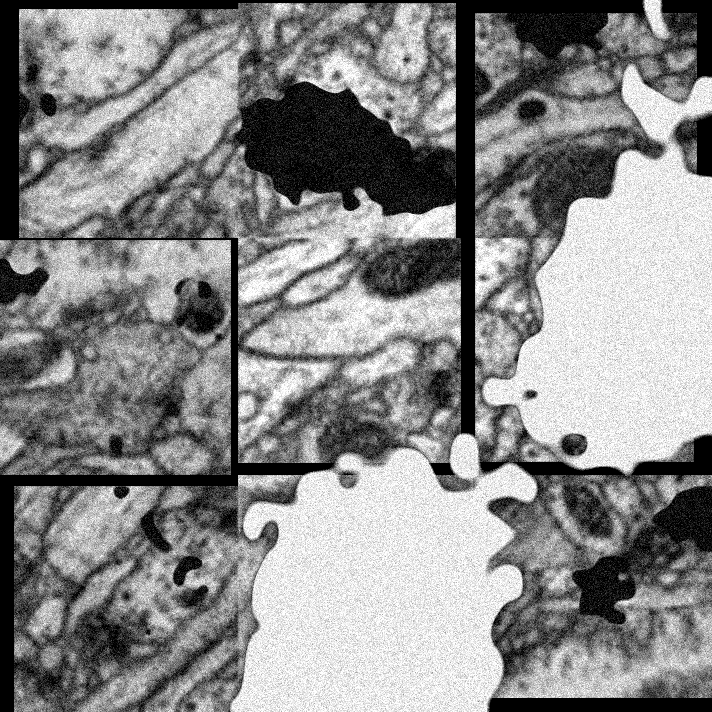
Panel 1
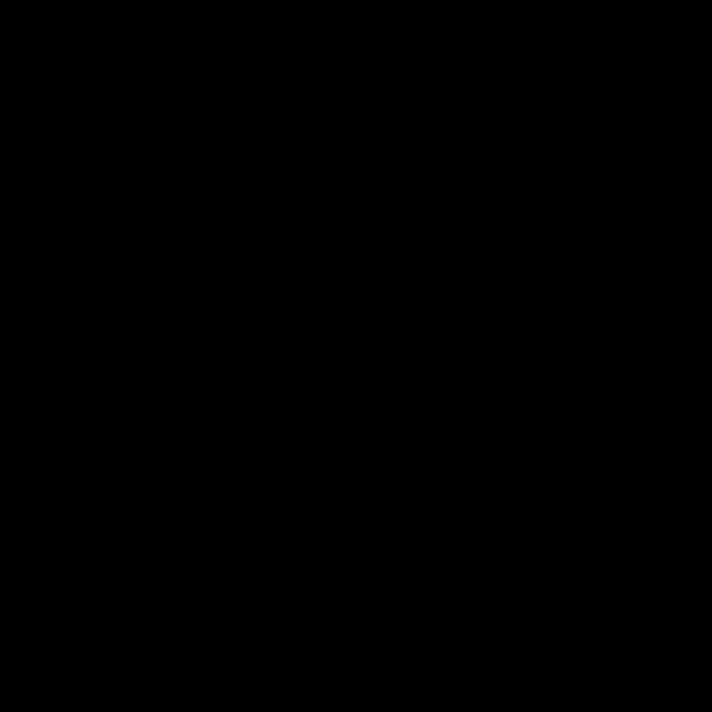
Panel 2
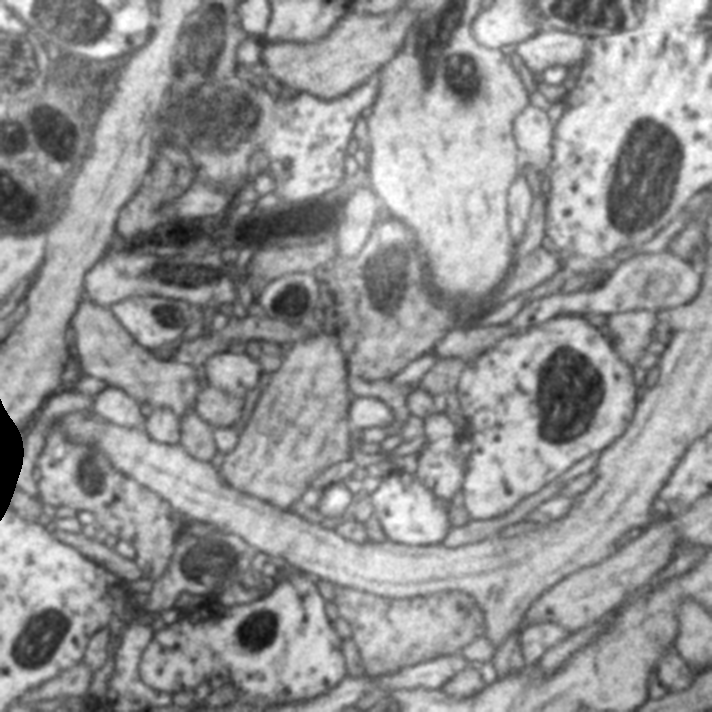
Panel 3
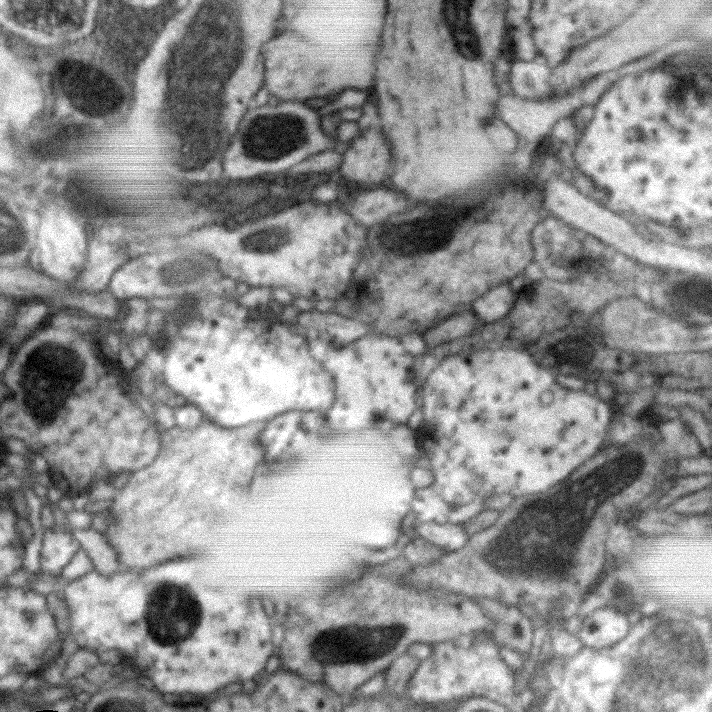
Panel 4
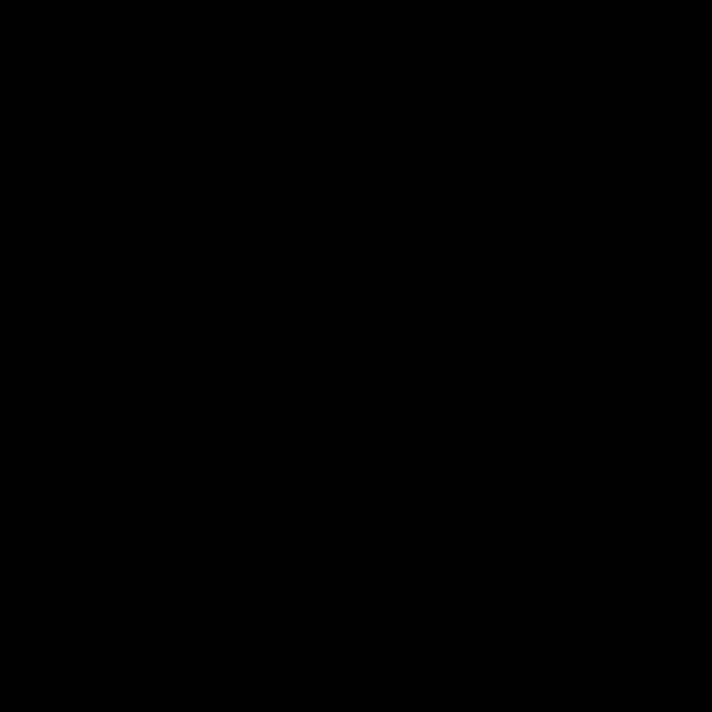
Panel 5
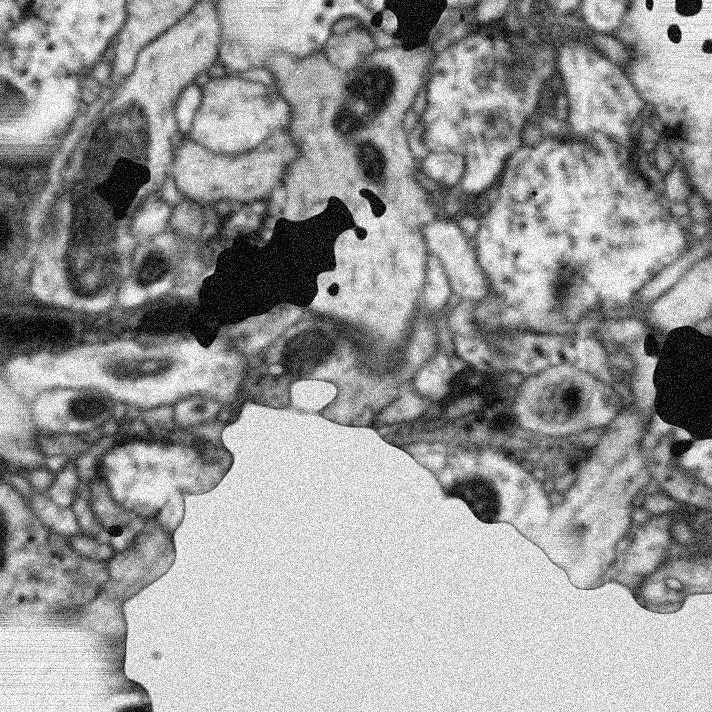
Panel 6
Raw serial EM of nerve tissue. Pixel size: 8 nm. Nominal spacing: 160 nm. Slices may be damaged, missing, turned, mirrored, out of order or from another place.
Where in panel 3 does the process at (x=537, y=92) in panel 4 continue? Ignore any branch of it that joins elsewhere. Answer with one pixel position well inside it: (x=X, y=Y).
(x=548, y=48)

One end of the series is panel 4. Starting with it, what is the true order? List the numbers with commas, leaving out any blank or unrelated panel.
4, 6, 3, 1

